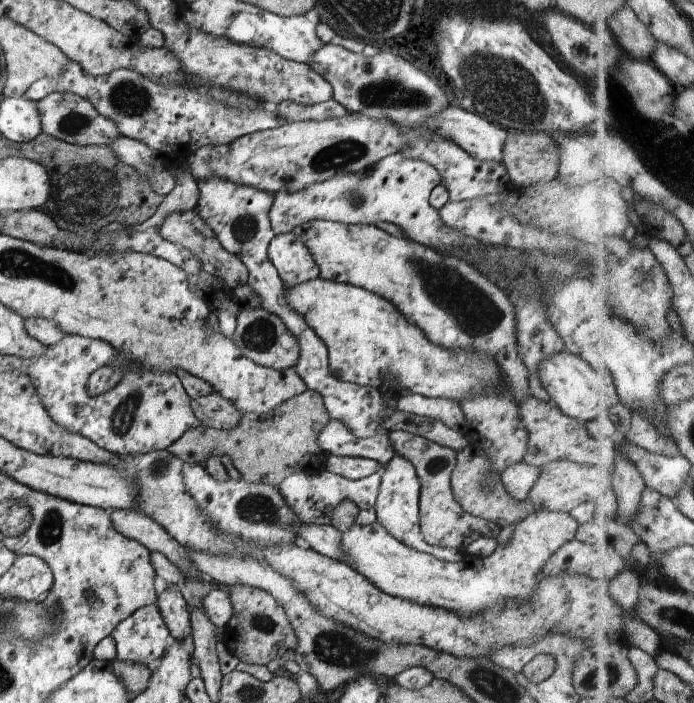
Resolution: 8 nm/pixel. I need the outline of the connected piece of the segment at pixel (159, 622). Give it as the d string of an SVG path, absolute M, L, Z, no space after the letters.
M154 604L139 608L132 616L119 622L111 632L111 636L116 642L115 660L152 667L167 649L166 638L170 636L170 631L159 612L159 608Z

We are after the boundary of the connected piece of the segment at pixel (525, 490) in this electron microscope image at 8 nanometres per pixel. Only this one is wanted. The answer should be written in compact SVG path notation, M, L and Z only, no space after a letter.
M522 460L509 466L501 474L500 479L510 495L516 500L523 501L537 483L541 470L541 466L529 465Z

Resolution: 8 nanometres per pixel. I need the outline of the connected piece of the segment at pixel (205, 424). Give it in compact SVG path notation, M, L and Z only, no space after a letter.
M214 390L206 396L191 399L190 407L199 422L199 428L208 430L229 431L242 416L232 402Z

